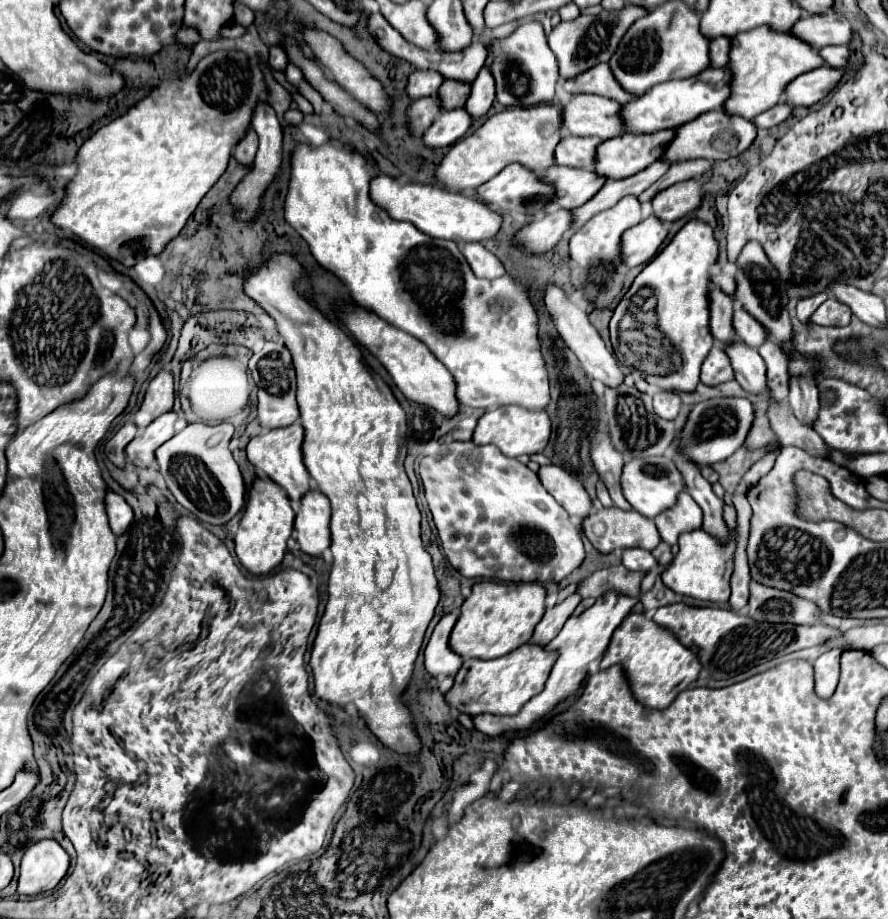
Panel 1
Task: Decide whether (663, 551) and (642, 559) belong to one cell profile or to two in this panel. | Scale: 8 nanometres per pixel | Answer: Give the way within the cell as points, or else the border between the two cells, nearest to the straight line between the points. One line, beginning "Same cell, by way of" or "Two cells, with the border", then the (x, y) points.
Two cells, with the border (652, 550), (652, 554), (657, 558), (659, 566)

